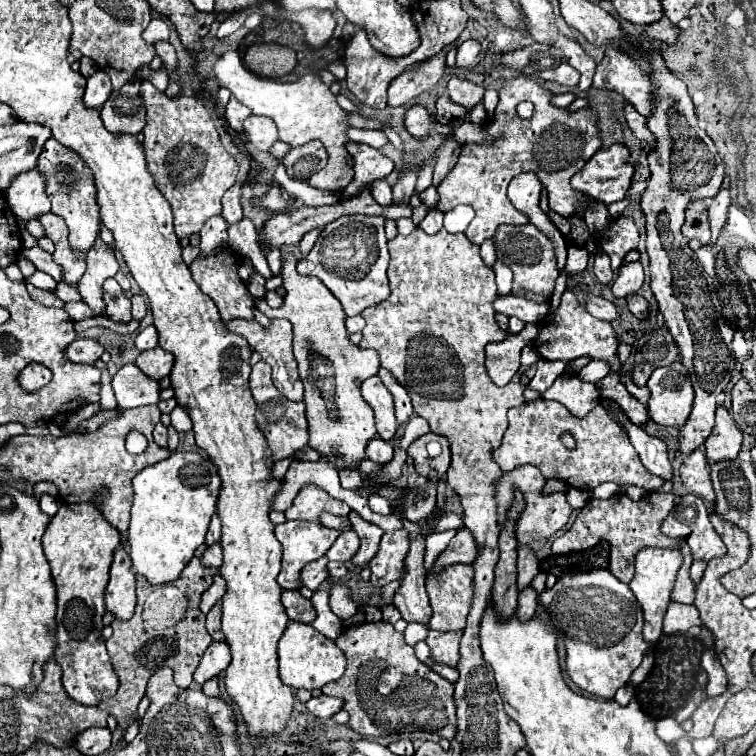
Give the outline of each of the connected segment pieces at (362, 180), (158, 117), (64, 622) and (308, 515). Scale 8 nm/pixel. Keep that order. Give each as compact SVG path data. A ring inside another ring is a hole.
M347 144L349 156L355 164L355 178L353 182L341 192L341 200L349 200L357 196L365 186L369 186L375 180L387 178L393 172L393 160L383 156L379 150L367 146L367 144Z
M149 80L141 82L141 96L147 106L147 126L143 130L147 170L173 208L175 234L187 238L197 234L207 218L221 214L221 198L237 180L237 162L225 150L215 118L199 98L171 100Z
M81 502L81 504L61 504L59 512L51 518L49 528L43 534L43 552L51 566L51 576L57 590L57 630L55 630L55 662L63 670L63 686L67 694L79 702L79 704L93 704L97 706L101 700L115 696L119 678L113 670L111 658L105 648L105 638L101 634L103 630L103 614L105 614L105 586L109 582L109 566L113 560L113 550L119 546L119 532L111 528L111 524L99 514L99 508L93 502Z
M303 486L303 490L293 500L293 506L285 512L287 520L317 520L321 512L331 512L335 516L347 516L351 508L317 486Z

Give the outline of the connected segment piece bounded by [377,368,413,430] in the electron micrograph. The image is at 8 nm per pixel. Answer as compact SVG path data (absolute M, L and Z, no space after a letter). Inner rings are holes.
M379 368L377 376L383 380L383 384L387 386L387 390L391 390L391 394L395 398L395 418L397 418L397 430L399 430L399 428L403 428L407 424L407 420L413 414L411 398L407 394L407 390L403 390L403 386L399 386L399 382L395 382L395 378L391 376L389 370Z

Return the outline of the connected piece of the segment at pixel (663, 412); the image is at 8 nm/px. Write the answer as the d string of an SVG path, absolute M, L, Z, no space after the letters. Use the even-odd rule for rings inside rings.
M675 362L655 370L647 386L651 390L647 404L651 420L661 426L681 428L687 422L693 406L693 386L685 366Z

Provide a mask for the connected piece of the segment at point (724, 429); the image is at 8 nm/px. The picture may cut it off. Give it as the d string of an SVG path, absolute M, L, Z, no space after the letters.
M719 406L717 414L715 414L715 428L713 428L711 436L705 440L707 462L711 464L711 462L725 460L725 458L737 458L741 440L743 440L743 434L735 426L727 408Z

